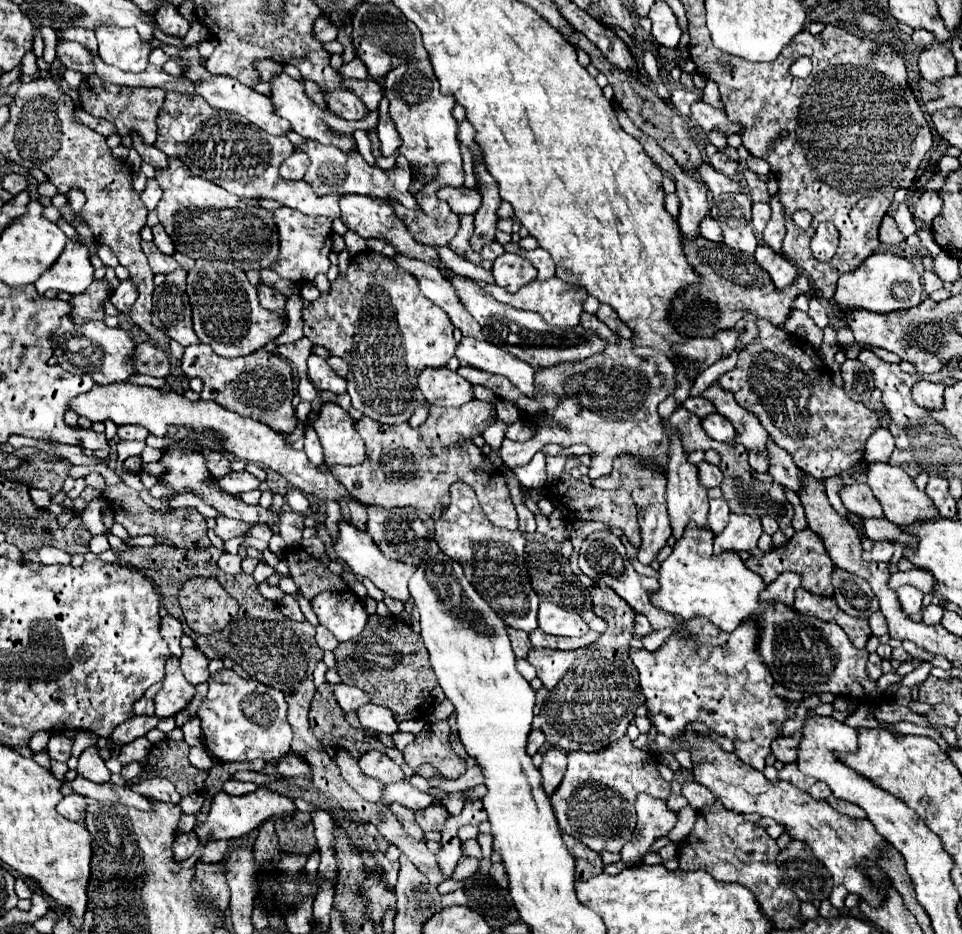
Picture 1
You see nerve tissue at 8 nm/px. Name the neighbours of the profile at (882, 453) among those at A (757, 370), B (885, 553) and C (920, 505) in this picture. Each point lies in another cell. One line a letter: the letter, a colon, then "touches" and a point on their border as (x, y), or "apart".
A: touches (867, 440)
B: apart
C: touches (877, 461)

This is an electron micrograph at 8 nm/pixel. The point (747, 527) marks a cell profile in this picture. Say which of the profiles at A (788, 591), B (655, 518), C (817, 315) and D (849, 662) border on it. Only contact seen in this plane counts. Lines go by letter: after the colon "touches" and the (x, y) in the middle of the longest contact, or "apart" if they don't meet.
A: apart
B: apart
C: apart
D: touches (723, 552)

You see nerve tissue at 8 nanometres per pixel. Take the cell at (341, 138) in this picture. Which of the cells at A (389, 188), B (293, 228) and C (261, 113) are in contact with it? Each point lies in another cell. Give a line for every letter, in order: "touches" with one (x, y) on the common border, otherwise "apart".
A: touches (332, 146)
B: apart
C: touches (279, 114)

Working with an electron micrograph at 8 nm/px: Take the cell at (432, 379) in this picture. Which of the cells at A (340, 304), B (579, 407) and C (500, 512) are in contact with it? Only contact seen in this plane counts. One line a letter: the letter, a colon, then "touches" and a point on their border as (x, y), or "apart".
A: touches (419, 376)
B: touches (464, 377)
C: touches (452, 406)

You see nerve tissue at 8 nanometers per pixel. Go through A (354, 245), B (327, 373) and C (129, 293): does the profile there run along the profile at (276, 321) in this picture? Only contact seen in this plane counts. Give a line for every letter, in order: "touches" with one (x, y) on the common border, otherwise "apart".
A: apart
B: apart
C: apart

